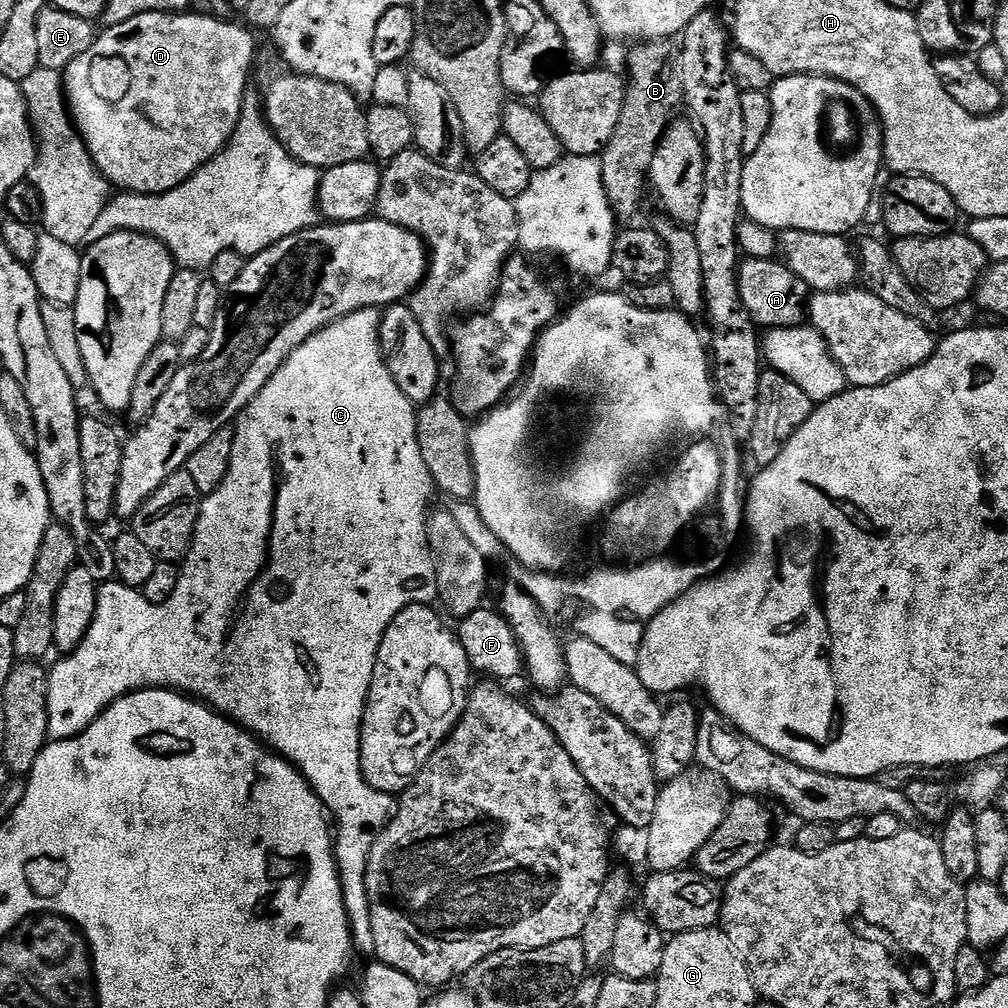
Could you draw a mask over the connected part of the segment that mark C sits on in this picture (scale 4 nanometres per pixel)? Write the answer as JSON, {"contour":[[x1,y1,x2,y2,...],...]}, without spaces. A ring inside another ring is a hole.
{"contour":[[360,308,357,312,350,312,346,316,341,316,339,320,335,320,332,324,327,324,324,328,318,329,310,338,306,338,286,358,286,362,282,362,280,369,262,386,260,393,244,407,243,412,234,421,236,437,234,438,234,450,230,454,230,470,226,474,222,486,218,486,216,492,209,492,203,497,200,506,200,517,196,523,196,533,192,535,192,547,189,548,187,556,182,561,182,567,184,569,181,570,180,577,176,580,176,589,173,590,172,597,165,604,152,604,149,608,124,608,124,595,126,595,124,585,119,582,101,583,96,589,98,602,96,603,94,622,90,622,90,630,86,634,86,638,82,638,80,645,73,652,67,653,63,658,60,658,64,660,58,661,48,672,48,735,53,741,70,740,72,737,85,732,104,713,104,709,110,707,115,700,121,700,123,696,129,696,131,692,138,692,142,688,170,688,184,693,185,696,199,698,209,708,216,709,221,716,228,717,229,720,233,720,234,723,240,725,247,732,251,732,257,740,271,748,276,755,283,756,284,759,292,763,304,775,306,782,312,787,314,794,324,804,329,817,334,821,336,868,340,871,342,898,344,899,344,906,348,915,348,925,352,928,352,943,357,949,365,948,365,950,371,949,372,943,374,942,374,934,370,934,370,906,368,905,368,895,366,894,366,866,368,865,370,850,374,846,376,837,383,832,384,827,388,825,388,821,392,818,394,800,391,795,381,794,378,790,370,787,362,774,362,766,360,765,360,731,362,730,362,722,364,721,364,707,368,701,370,682,374,678,374,666,378,658,378,646,382,646,382,638,384,637,385,630,390,626,390,622,394,622,396,615,402,610,406,610,406,606,410,606,411,604,431,605,437,599,436,565,432,558,432,552,428,548,428,539,426,538,426,526,428,525,428,513,430,511,430,505,428,503,432,500,434,485,430,478,430,470,426,470,426,462,422,462,422,450,418,446,418,430,416,429,417,405,412,404,410,398,406,398,406,394,402,394,402,390,398,390,398,382,394,382,394,378,386,366,384,355,380,349,381,315,381,309]]}

